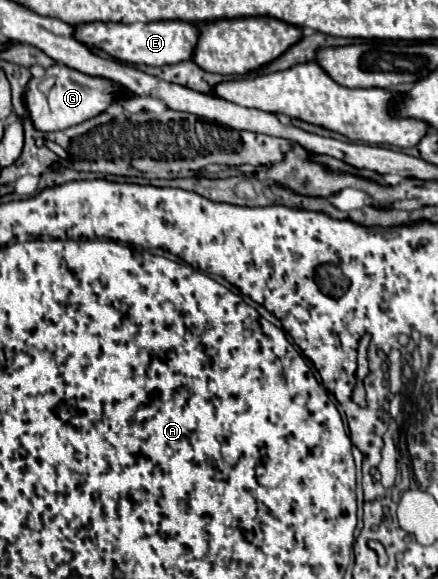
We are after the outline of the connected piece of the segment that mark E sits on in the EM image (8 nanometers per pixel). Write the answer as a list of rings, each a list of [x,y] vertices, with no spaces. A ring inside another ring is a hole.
[[[152,21],[152,23],[88,23],[84,29],[76,29],[76,39],[88,47],[100,47],[114,59],[134,65],[172,65],[188,61],[194,55],[200,39],[200,29],[186,21]]]

